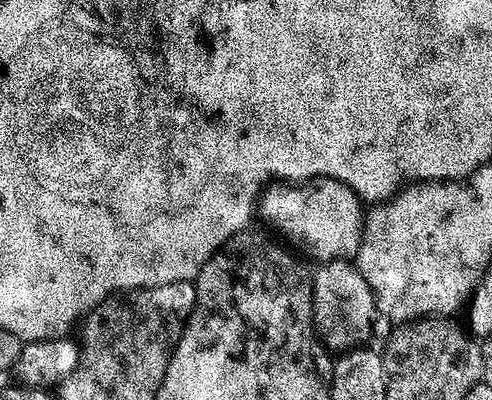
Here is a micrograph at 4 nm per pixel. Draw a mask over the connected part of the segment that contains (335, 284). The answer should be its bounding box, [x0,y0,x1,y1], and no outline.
[313,262,377,354]

